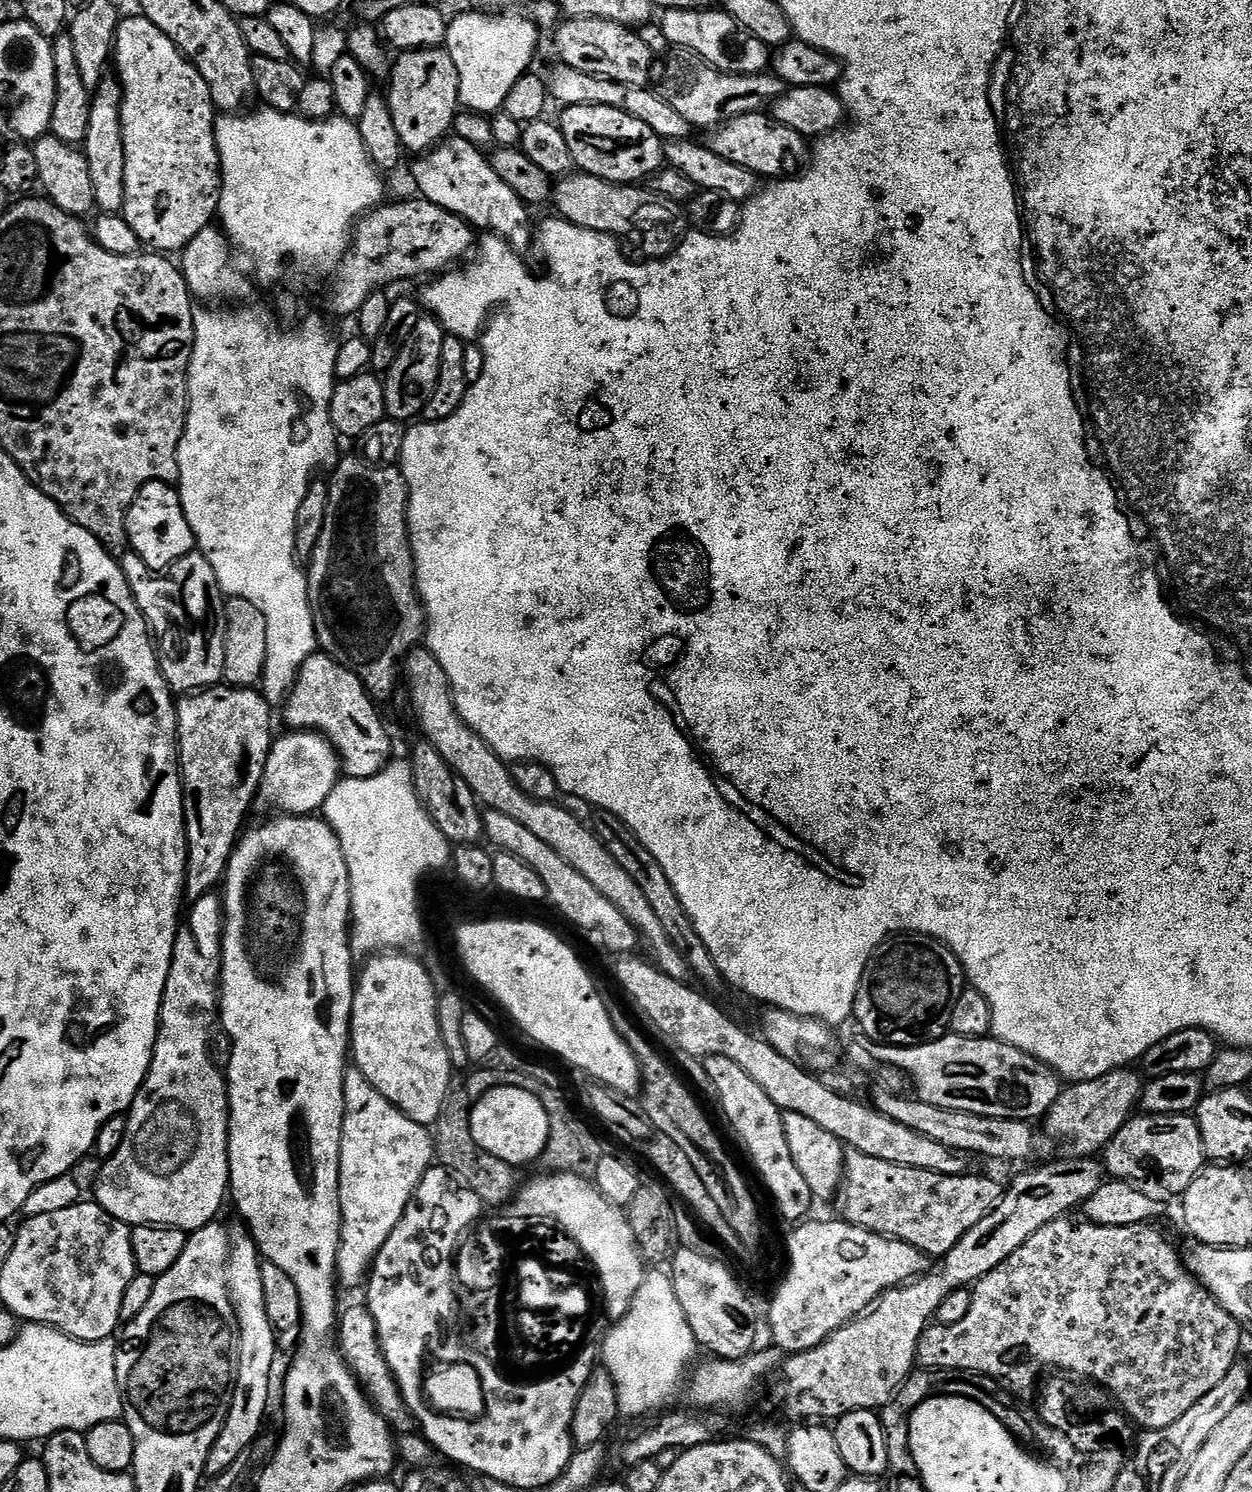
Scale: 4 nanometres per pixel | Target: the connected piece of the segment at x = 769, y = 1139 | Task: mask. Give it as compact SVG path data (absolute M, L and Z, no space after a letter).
M721 1056L703 1057L706 1074L710 1074L710 1082L714 1082L715 1099L720 1100L720 1108L726 1119L732 1123L738 1139L744 1143L752 1164L758 1175L764 1179L776 1208L788 1220L800 1222L809 1215L814 1197L810 1186L806 1186L806 1178L802 1178L798 1166L794 1166L794 1158L790 1154L790 1146L786 1146L786 1130L784 1129L784 1113L766 1095L766 1090L742 1070L730 1058Z

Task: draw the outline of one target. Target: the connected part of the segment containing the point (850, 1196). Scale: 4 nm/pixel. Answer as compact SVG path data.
M851 1150L844 1154L844 1196L843 1219L855 1228L865 1228L879 1236L888 1236L891 1240L901 1240L925 1252L929 1258L943 1258L982 1218L990 1215L1000 1203L1002 1184L991 1180L988 1176L947 1176L921 1168L898 1166L894 1162L882 1162L882 1158L870 1158L870 1154L862 1154Z

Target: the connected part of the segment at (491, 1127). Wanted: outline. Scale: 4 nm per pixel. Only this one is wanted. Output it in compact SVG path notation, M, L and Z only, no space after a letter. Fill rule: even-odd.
M524 1086L492 1088L470 1108L474 1142L494 1158L502 1158L513 1166L528 1164L531 1160L539 1161L543 1157L552 1129L550 1112L545 1101L540 1101L534 1093L527 1092L528 1090Z

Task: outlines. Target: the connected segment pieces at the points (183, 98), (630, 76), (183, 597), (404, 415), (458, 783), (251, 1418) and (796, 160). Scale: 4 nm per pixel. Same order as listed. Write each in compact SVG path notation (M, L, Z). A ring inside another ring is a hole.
M143 14L135 15L125 15L121 19L120 27L116 29L116 42L114 45L114 68L116 64L114 72L120 81L123 92L121 130L122 142L126 150L126 199L124 199L122 215L130 226L130 230L134 230L134 234L140 239L141 245L147 246L160 254L179 253L192 241L194 234L198 234L203 228L209 227L217 219L220 211L220 155L216 145L218 109L212 102L210 85L206 82L206 78L202 78L202 74L198 74L198 70L192 64L191 59L181 52L178 45L171 38L166 34L162 34L162 30L158 30L158 26L154 26L154 22L150 22Z
M592 16L569 17L555 29L554 35L561 51L559 61L572 69L639 88L651 83L652 62L656 56L629 25Z
M131 550L125 552L118 563L149 631L157 640L159 653L164 655L160 671L173 693L191 694L219 685L224 679L223 663L226 662L226 600L209 560L198 550L190 552L169 568L170 578L153 572L141 556ZM190 602L188 612L196 622L192 626L193 636L190 636L186 612L186 604Z
M421 315L418 326L414 326L410 338L406 338L406 346L400 348L394 366L383 377L387 419L412 422L423 413L426 402L430 402L430 394L434 394L434 386L438 386L438 370L442 362L442 342L445 335L444 327L435 316Z
M420 742L412 752L410 767L416 793L420 795L424 809L428 811L428 817L435 822L438 830L442 830L449 845L480 844L484 840L482 805L470 790L470 786L466 786L463 778L448 765L446 758L438 754L434 745Z
M244 1222L228 1228L228 1241L232 1248L228 1251L228 1266L224 1270L224 1276L228 1280L230 1302L236 1315L240 1357L228 1417L208 1455L207 1471L212 1474L226 1470L230 1462L245 1455L261 1435L260 1427L268 1412L268 1395L272 1392L272 1367L276 1364L278 1339L276 1327L270 1322L270 1314L266 1314L266 1290L262 1282L264 1264L259 1244Z
M745 110L740 116L734 116L717 124L707 133L706 143L714 154L722 154L738 166L755 172L760 178L791 178L799 176L810 164L809 137L782 126L782 122L772 119L771 115L760 113L760 110Z

